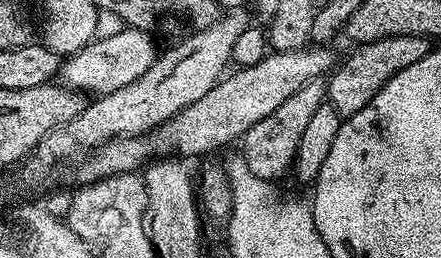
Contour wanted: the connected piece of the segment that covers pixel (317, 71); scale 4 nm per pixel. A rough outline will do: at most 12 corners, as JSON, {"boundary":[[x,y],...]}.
{"boundary":[[322,43],[235,68],[153,135],[115,137],[79,182],[245,137],[335,65]]}

